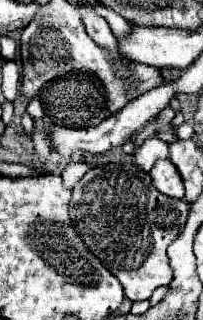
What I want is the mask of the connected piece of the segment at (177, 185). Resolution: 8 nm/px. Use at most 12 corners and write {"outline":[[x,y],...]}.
{"outline":[[168,158],[150,170],[152,184],[170,198],[184,198],[184,184]]}

